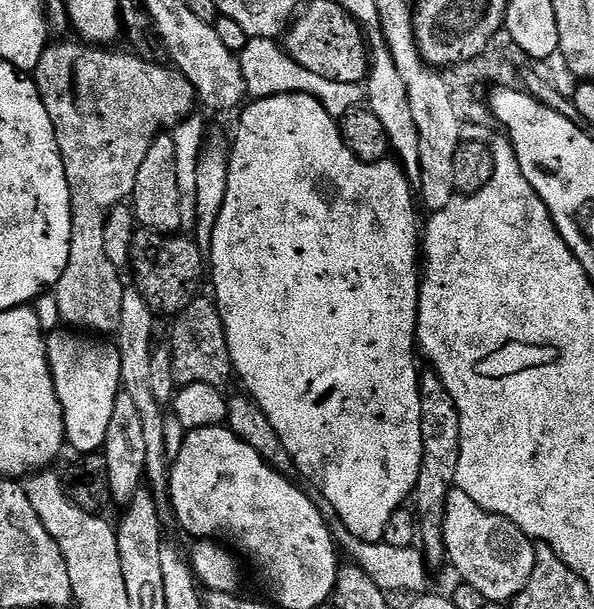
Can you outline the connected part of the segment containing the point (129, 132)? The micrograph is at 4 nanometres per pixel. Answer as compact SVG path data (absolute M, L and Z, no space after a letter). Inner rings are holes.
M79 44L44 47L33 64L33 88L37 93L38 103L47 111L47 118L51 121L55 150L67 179L67 192L75 192L75 201L71 203L70 257L64 261L59 273L59 283L53 288L55 308L59 311L60 318L67 323L64 325L87 334L99 334L95 332L111 332L115 326L118 327L125 291L125 286L122 286L118 278L118 269L104 258L103 231L108 212L128 195L129 185L135 171L139 169L139 161L147 153L147 147L159 133L186 120L193 110L191 103L194 105L197 97L191 83L179 75L178 71L170 67L162 68L155 60L143 60L130 51L103 52L107 50L99 46Z

